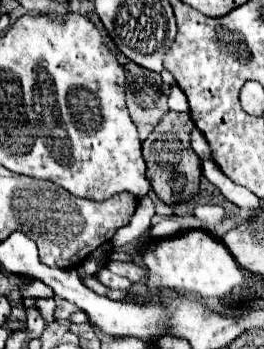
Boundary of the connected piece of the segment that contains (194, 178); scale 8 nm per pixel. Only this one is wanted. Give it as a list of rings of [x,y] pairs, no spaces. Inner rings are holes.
[[[169,111],[159,127],[155,127],[155,131],[143,141],[143,157],[147,163],[147,179],[153,187],[153,191],[157,193],[157,197],[161,201],[165,201],[167,205],[177,205],[183,201],[189,201],[191,197],[195,197],[199,193],[199,181],[201,181],[201,159],[195,155],[195,151],[191,149],[191,141],[189,135],[193,131],[193,121],[189,113],[175,113]]]

